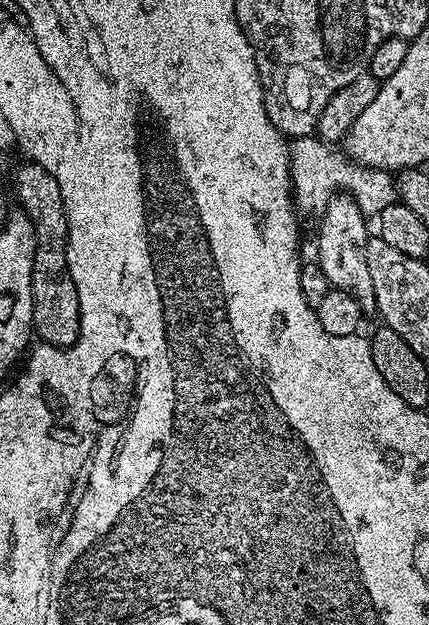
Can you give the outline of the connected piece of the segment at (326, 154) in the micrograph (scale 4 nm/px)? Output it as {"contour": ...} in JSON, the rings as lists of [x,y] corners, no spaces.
{"contour":[[[314,135],[297,136],[289,144],[289,148],[290,186],[295,208],[303,216],[317,216],[325,211],[331,199],[339,193],[345,193],[354,199],[362,214],[367,217],[376,217],[396,201],[396,183],[391,172],[375,171],[373,167],[364,167],[341,154],[338,156],[334,152],[337,150],[331,149]]]}

